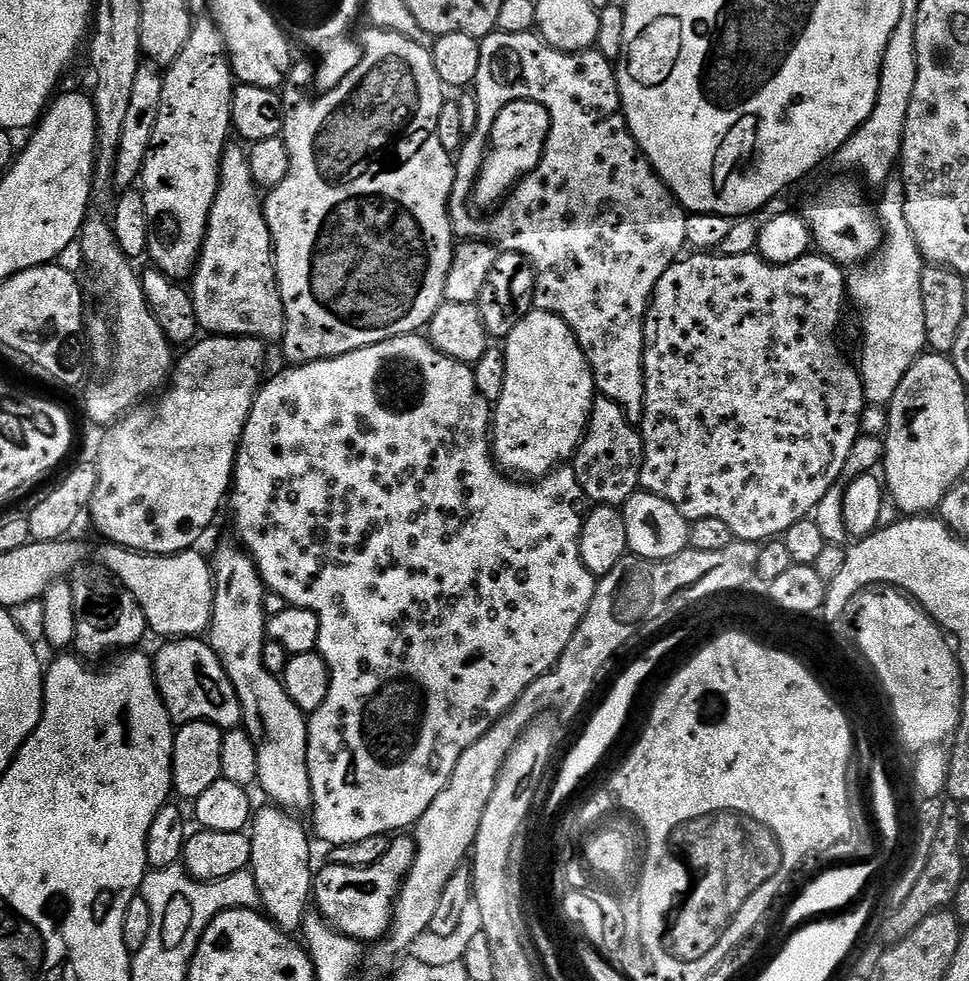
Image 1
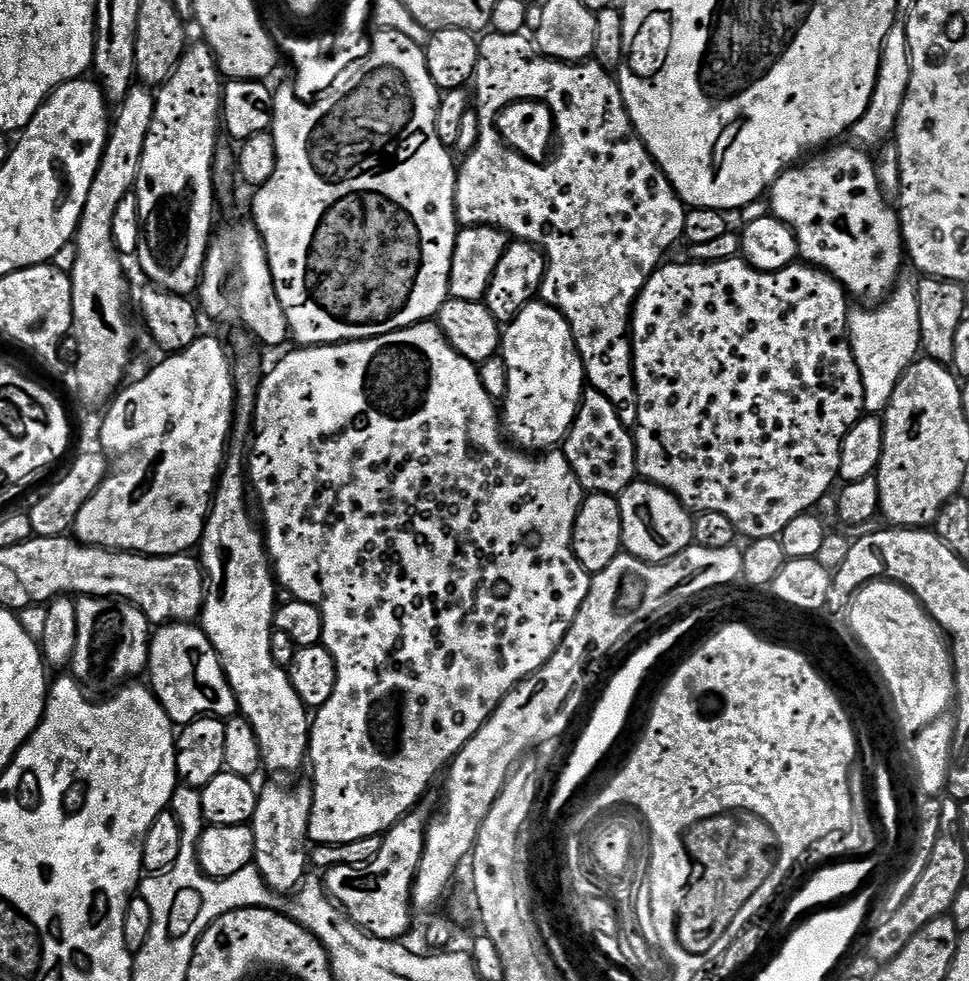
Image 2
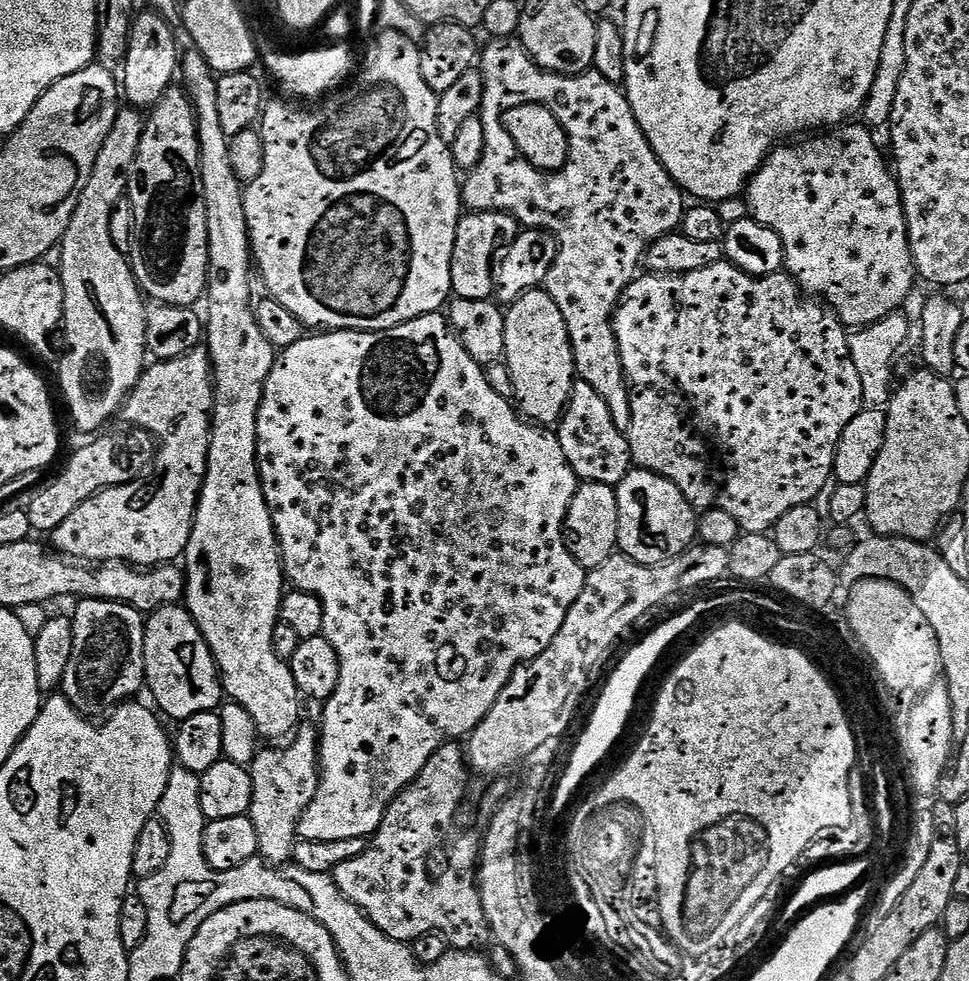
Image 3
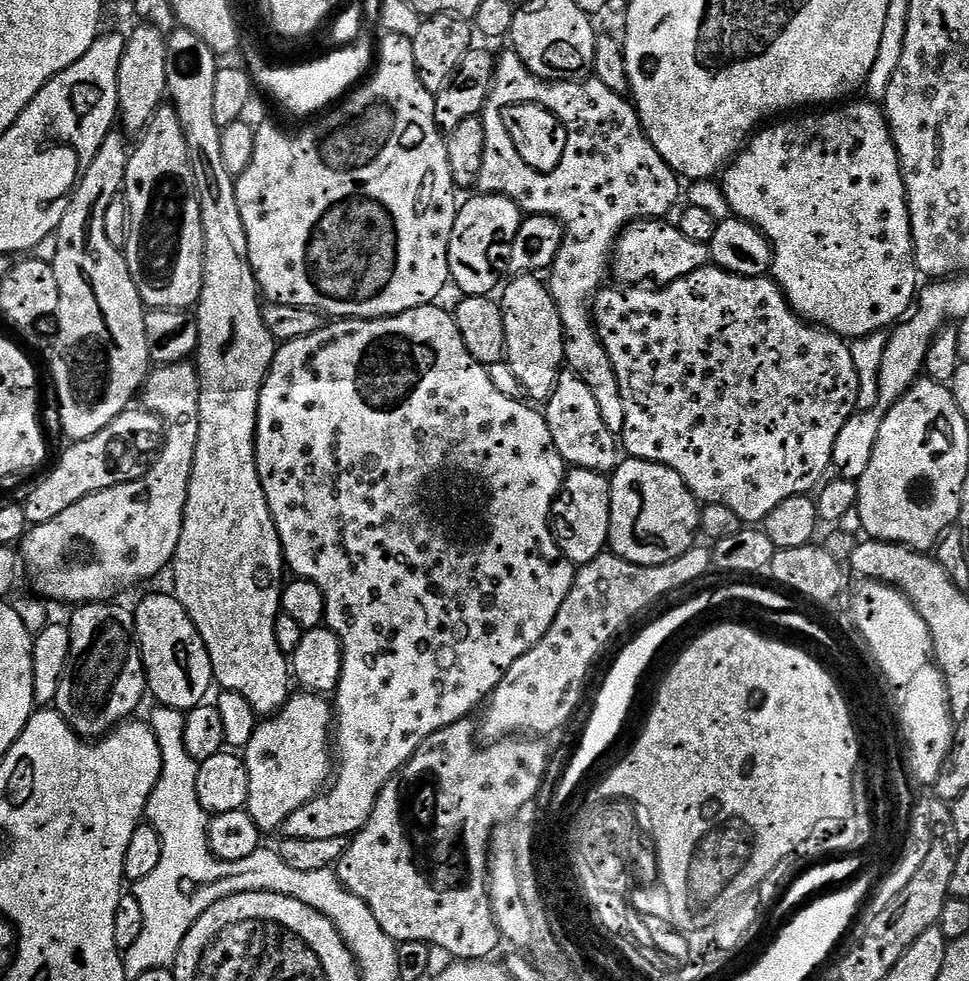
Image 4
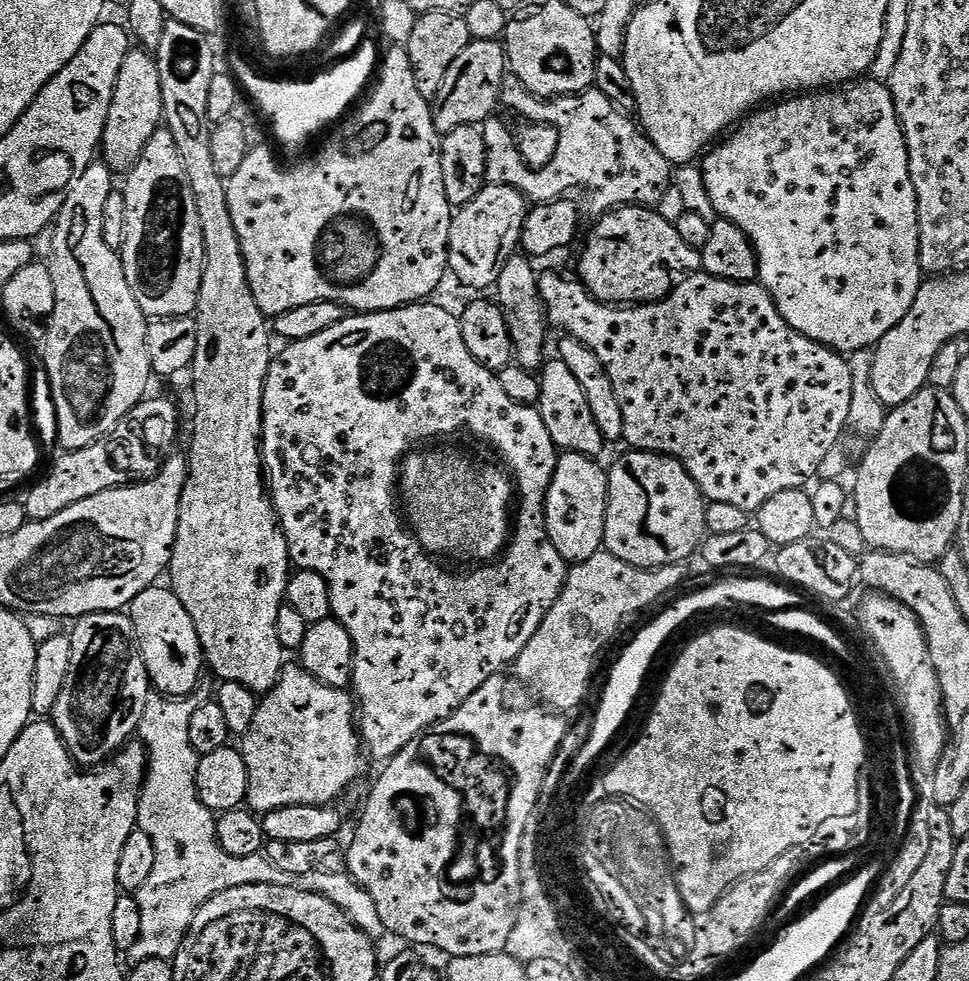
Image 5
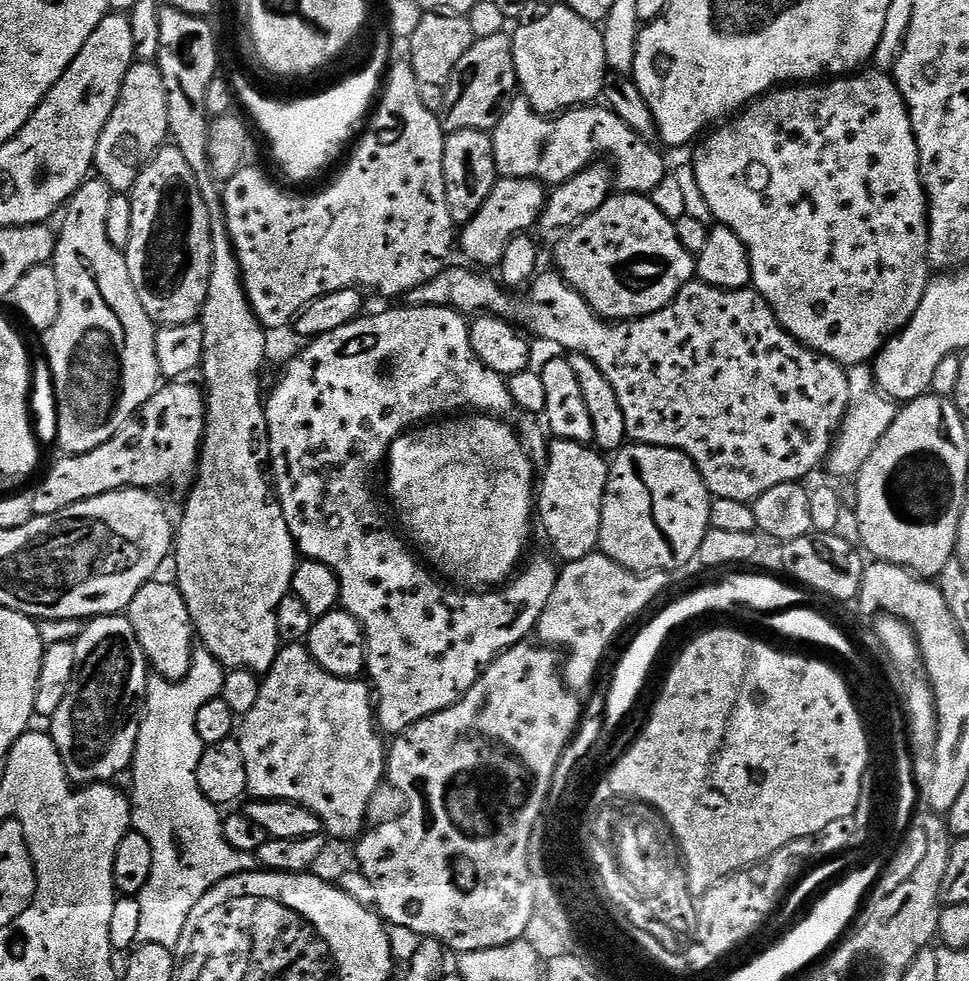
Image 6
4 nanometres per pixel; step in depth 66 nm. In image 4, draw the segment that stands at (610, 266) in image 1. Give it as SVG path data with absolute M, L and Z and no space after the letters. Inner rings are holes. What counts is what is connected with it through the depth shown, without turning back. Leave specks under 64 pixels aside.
M589 78L583 82L556 82L551 87L551 101L547 107L551 108L568 131L568 145L564 155L566 171L560 174L560 188L564 188L568 196L560 200L560 204L564 204L564 216L560 219L566 233L564 244L560 247L560 253L556 255L556 261L552 263L552 277L547 277L546 283L562 318L565 335L564 359L567 367L575 372L578 378L582 378L586 386L590 386L594 399L598 402L598 410L602 410L606 426L610 426L612 432L620 434L624 431L626 418L620 379L616 376L610 356L596 332L590 309L596 294L605 287L604 279L609 279L613 252L616 241L620 239L620 233L637 222L667 217L667 212L680 200L682 180L650 142L643 126L640 125L640 114L636 111L636 105L628 96L619 96L597 78ZM568 180L580 180L580 184L572 188ZM596 180L600 180L600 192L592 192L592 188L596 188Z

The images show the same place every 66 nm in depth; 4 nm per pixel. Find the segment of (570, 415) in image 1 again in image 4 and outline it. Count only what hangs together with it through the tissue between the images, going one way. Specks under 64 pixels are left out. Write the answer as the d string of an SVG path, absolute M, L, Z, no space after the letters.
M520 274L508 285L503 285L504 325L506 326L506 363L523 385L525 393L533 401L547 402L556 389L564 359L564 327L558 314L558 306L548 292L547 283L532 274Z

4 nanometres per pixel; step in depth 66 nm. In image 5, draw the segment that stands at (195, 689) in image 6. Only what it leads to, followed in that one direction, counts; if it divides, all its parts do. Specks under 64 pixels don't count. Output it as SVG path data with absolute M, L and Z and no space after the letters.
M156 694L148 701L148 708L140 723L139 739L148 749L148 771L144 787L140 790L140 809L136 815L139 831L150 834L150 842L154 842L156 861L154 874L134 893L138 906L142 910L142 934L140 940L126 954L133 965L147 960L171 961L176 951L182 946L184 935L196 917L196 911L210 898L214 898L222 890L247 884L288 884L290 878L270 862L267 855L231 856L222 850L216 837L216 816L200 801L196 789L196 771L200 765L200 756L194 750L190 740L190 718L194 714L197 701L192 698L169 698Z

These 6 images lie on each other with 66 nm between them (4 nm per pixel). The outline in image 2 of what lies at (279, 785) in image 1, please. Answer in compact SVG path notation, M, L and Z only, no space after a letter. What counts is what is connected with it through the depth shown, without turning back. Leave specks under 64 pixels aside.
M239 334L232 340L235 352L234 375L236 377L236 415L234 417L234 436L226 452L224 467L216 481L216 494L212 497L212 508L208 511L208 520L204 524L204 533L198 545L200 569L204 572L204 611L202 627L214 650L220 655L220 665L224 668L226 678L236 695L236 707L239 715L254 726L254 738L258 738L260 758L265 769L272 772L296 772L304 764L304 755L310 752L308 737L310 735L310 712L305 708L298 690L294 690L292 680L288 677L288 668L278 666L270 654L270 638L274 631L274 621L278 599L278 581L270 563L266 537L258 523L257 517L248 509L249 489L246 487L246 444L254 428L256 415L256 395L260 393L262 367L260 360L252 353L254 341L247 334Z

